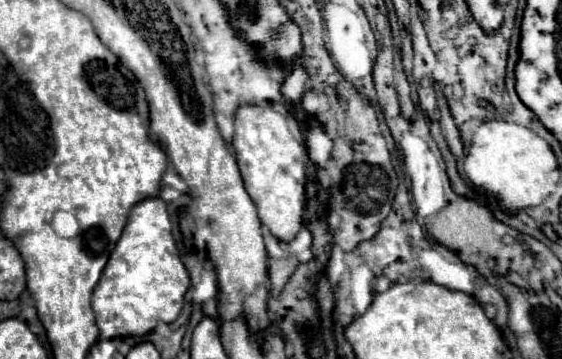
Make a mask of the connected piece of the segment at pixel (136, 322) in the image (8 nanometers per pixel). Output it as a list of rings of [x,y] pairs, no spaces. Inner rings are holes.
[[[146,198],[138,202],[130,210],[126,228],[92,292],[92,310],[100,338],[144,336],[160,320],[174,322],[182,310],[188,286],[190,278],[180,262],[164,200]]]

